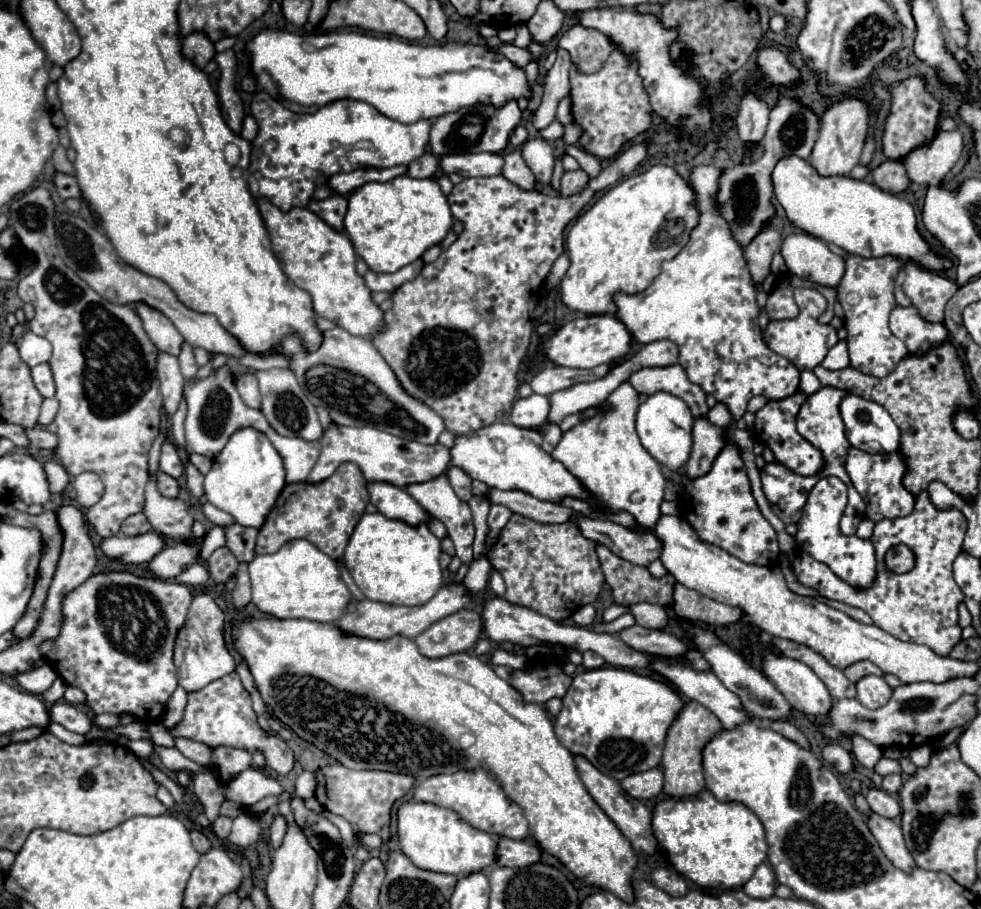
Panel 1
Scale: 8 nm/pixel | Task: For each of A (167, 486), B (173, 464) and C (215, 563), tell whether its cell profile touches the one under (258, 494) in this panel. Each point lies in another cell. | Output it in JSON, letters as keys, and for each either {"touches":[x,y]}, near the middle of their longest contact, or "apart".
{"A":"apart","B":"apart","C":"apart"}

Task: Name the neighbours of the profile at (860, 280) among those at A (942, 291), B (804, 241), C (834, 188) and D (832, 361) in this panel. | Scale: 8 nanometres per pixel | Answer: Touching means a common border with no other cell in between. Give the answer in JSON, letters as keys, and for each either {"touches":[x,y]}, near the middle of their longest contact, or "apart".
{"A":{"touches":[894,284]},"B":{"touches":[843,274]},"C":{"touches":[877,257]},"D":{"touches":[847,351]}}

